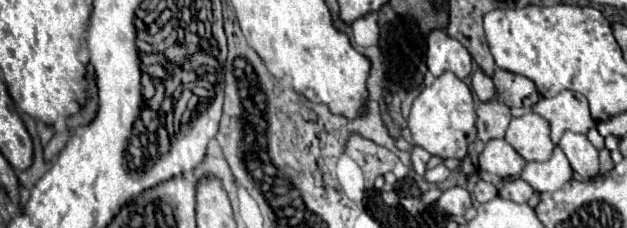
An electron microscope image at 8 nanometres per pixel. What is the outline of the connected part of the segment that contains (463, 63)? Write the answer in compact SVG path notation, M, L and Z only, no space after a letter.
M444 30L430 32L426 64L434 76L440 76L442 72L454 72L464 80L472 72L472 58L468 50L456 38L450 38Z

